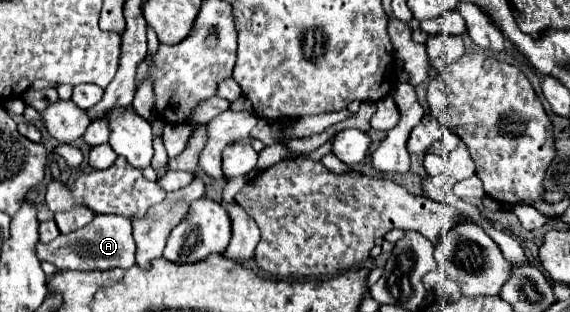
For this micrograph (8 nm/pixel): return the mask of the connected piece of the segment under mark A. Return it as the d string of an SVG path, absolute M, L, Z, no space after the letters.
M95 215L95 219L77 229L75 233L59 235L55 241L35 245L35 253L39 253L41 261L49 261L57 265L59 271L93 271L93 269L129 269L135 265L135 242L132 236L132 225L129 219L119 215Z

